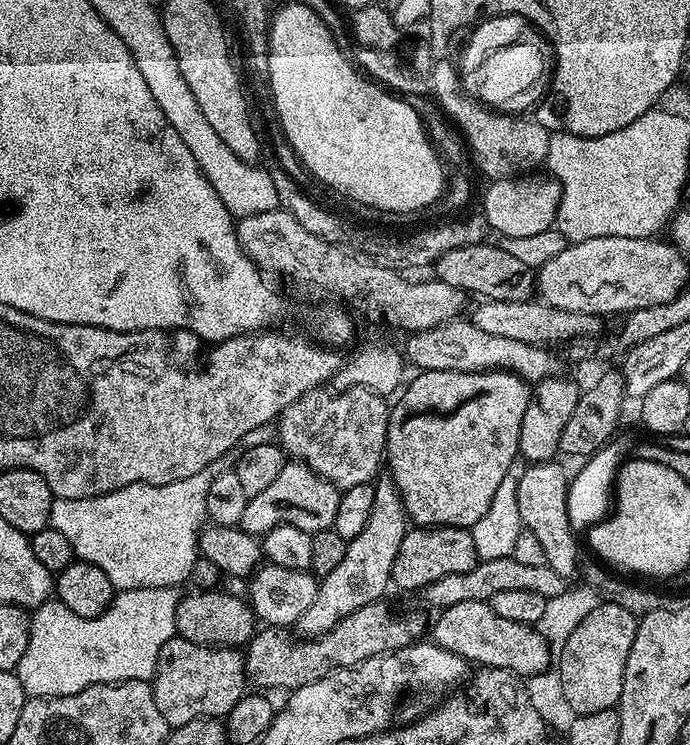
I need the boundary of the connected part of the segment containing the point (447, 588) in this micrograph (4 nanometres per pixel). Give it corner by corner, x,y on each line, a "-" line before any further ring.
513,556
480,560
466,574
446,574
436,584
429,584
426,595
436,610
443,610
450,606
458,606
458,602
482,602
494,598
494,594
502,590
530,590
533,594
540,594
545,598
562,595
566,591
565,577
560,576
547,564
542,566
525,566

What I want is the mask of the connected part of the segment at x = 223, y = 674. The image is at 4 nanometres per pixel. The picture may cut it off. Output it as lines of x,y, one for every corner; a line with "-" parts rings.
175,635
162,646
156,674
150,683
158,711
172,728
195,720
224,718
246,695
244,652
234,648
208,648

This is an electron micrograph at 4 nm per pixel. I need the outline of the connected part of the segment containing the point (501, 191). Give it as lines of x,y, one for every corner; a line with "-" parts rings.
525,174
510,180
494,180
484,192
483,216
493,233
501,232
504,238
530,238
530,234
542,234
556,223
558,206
562,198
560,184
555,178
540,174

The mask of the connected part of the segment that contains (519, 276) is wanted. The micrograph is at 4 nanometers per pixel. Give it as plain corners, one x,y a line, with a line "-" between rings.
485,242
478,245
466,245
460,249
450,250
442,255
434,265
435,279
446,282
466,294
472,292
481,301
522,302
533,299
538,288
538,276
533,268
526,266
519,258
514,258
499,243

